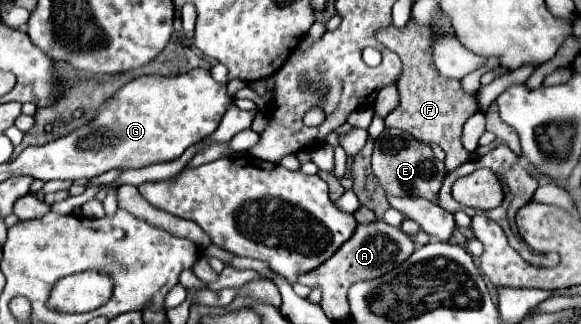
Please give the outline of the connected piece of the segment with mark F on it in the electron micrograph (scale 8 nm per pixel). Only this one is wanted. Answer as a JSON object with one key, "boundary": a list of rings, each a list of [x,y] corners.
{"boundary":[[[410,17],[404,29],[388,25],[384,29],[378,29],[376,37],[384,47],[398,53],[404,65],[404,73],[396,83],[400,91],[400,105],[386,115],[386,127],[396,127],[420,141],[432,141],[440,145],[446,153],[444,160],[446,171],[450,173],[458,165],[470,159],[470,153],[462,146],[460,137],[462,137],[462,125],[466,123],[466,119],[478,111],[478,101],[476,101],[476,95],[470,95],[462,89],[458,79],[446,79],[438,73],[432,61],[432,45],[436,41],[434,39],[436,31],[438,29],[434,29],[434,25],[430,29],[430,25],[418,25]]]}

